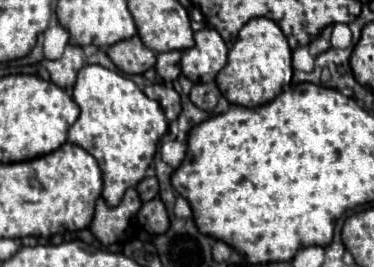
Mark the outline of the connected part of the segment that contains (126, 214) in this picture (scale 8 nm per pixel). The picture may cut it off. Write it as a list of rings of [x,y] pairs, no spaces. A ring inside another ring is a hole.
[[[129,188],[117,208],[109,208],[103,198],[97,200],[95,218],[91,222],[91,232],[103,246],[117,242],[117,238],[125,232],[137,210],[141,208],[141,198],[135,188]]]

